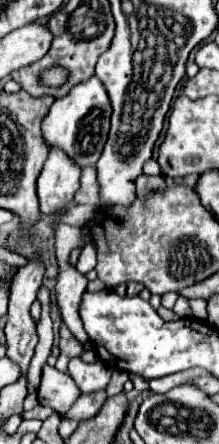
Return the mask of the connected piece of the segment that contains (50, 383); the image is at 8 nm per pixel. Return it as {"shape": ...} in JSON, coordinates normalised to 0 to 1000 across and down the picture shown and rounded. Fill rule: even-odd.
{"shape":[[[219,822],[192,831],[192,863],[174,872],[174,899],[192,903],[192,912],[219,912],[283,935],[356,894],[356,872],[338,867],[338,858],[320,858],[311,840],[274,840],[256,827]]]}

